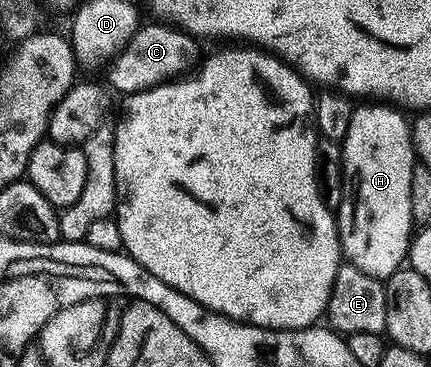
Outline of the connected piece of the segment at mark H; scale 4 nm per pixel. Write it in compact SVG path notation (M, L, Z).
M389 102L358 103L351 114L351 126L347 126L341 153L345 163L345 193L341 205L335 210L341 251L344 259L359 266L359 270L378 278L387 278L406 263L409 245L415 235L411 210L411 174L415 167L415 153L410 117Z

